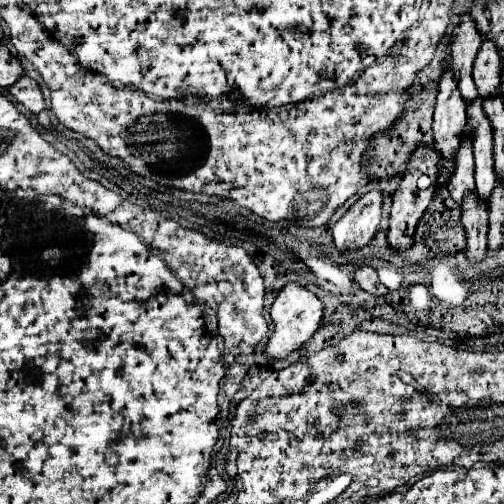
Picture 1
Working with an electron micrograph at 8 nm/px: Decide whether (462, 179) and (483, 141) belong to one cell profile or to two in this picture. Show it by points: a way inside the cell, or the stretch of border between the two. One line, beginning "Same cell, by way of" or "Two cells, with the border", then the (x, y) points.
Two cells, with the border (472, 140), (475, 164), (474, 178), (476, 181), (476, 192)

